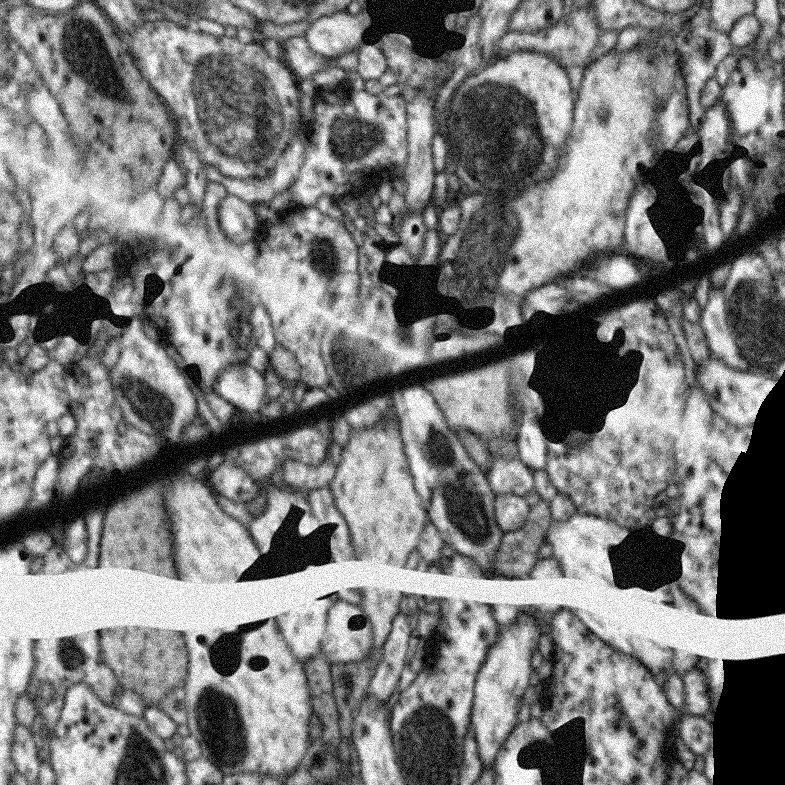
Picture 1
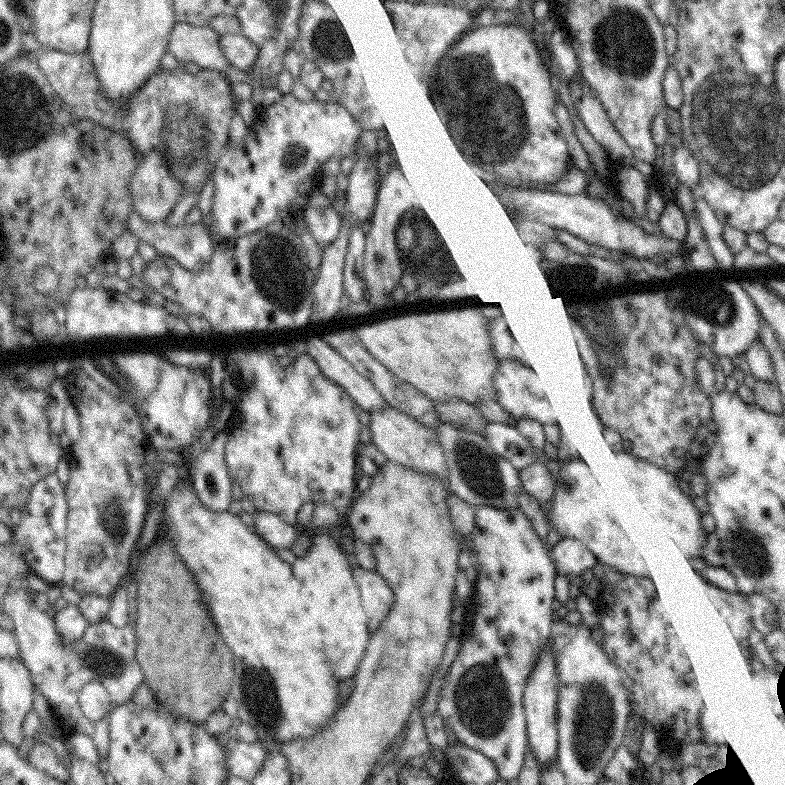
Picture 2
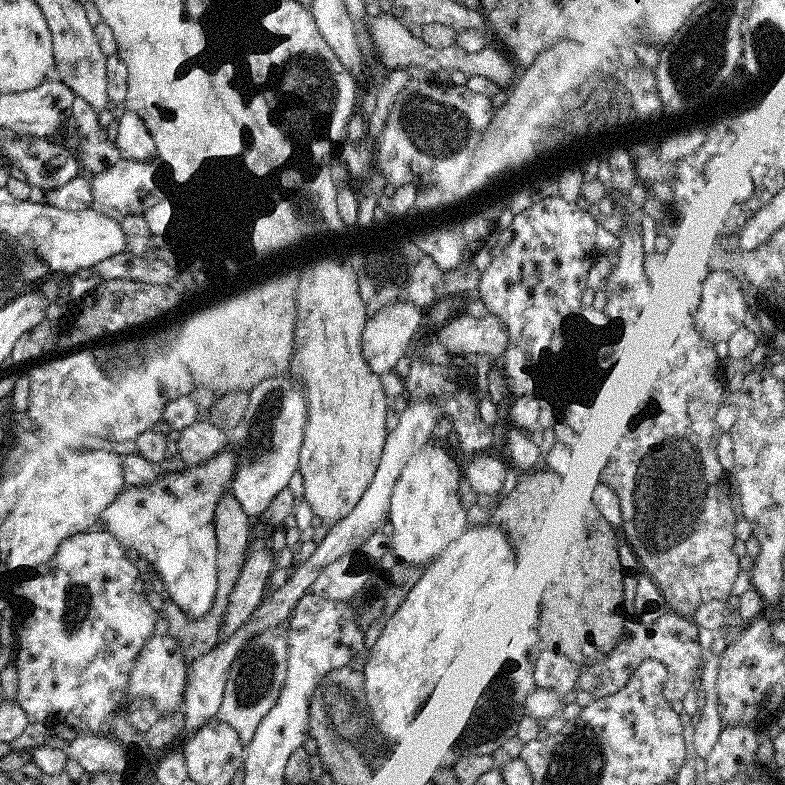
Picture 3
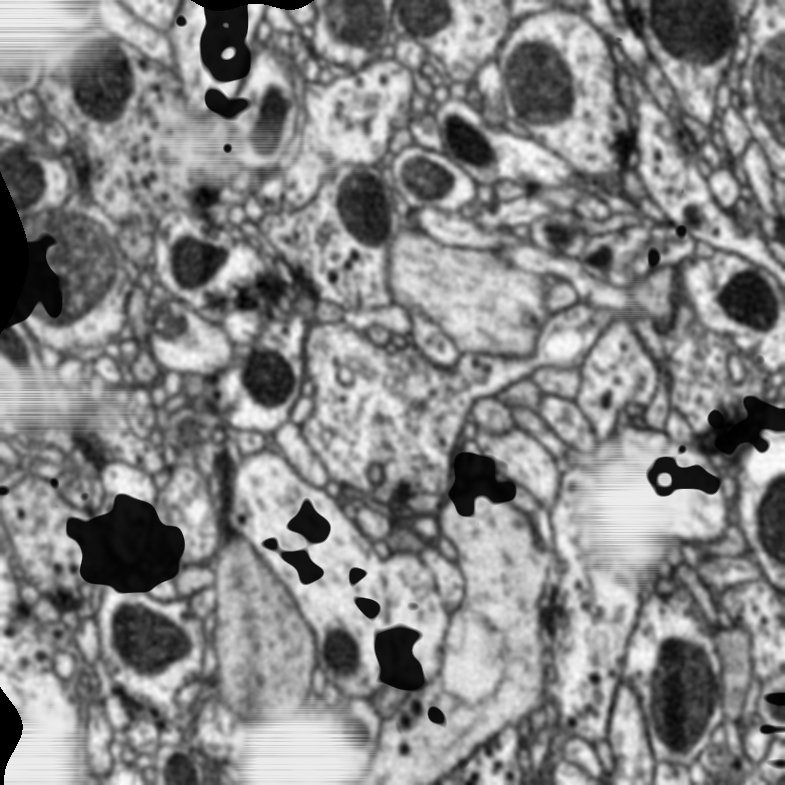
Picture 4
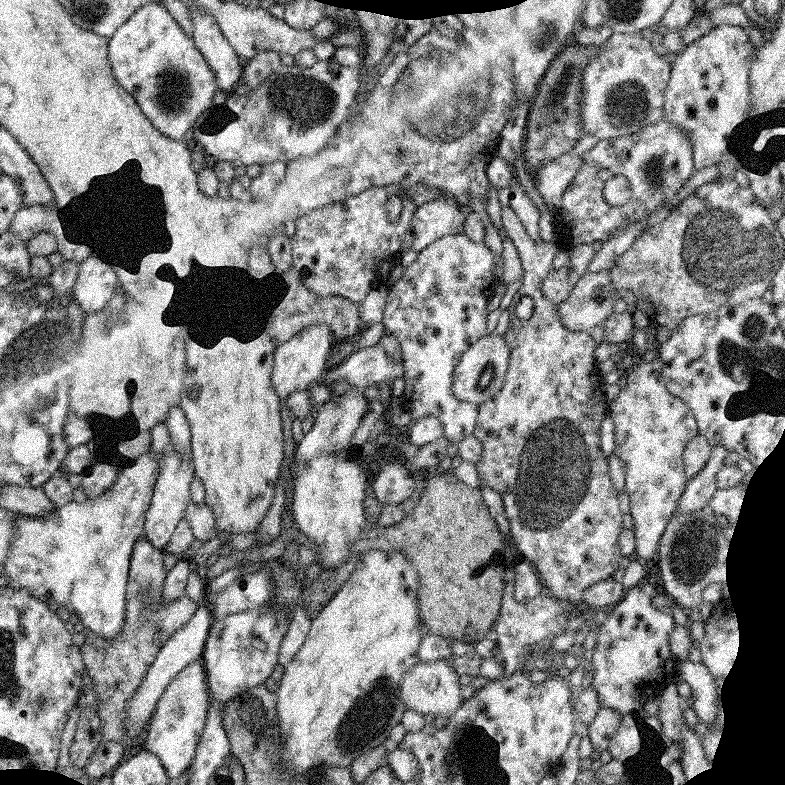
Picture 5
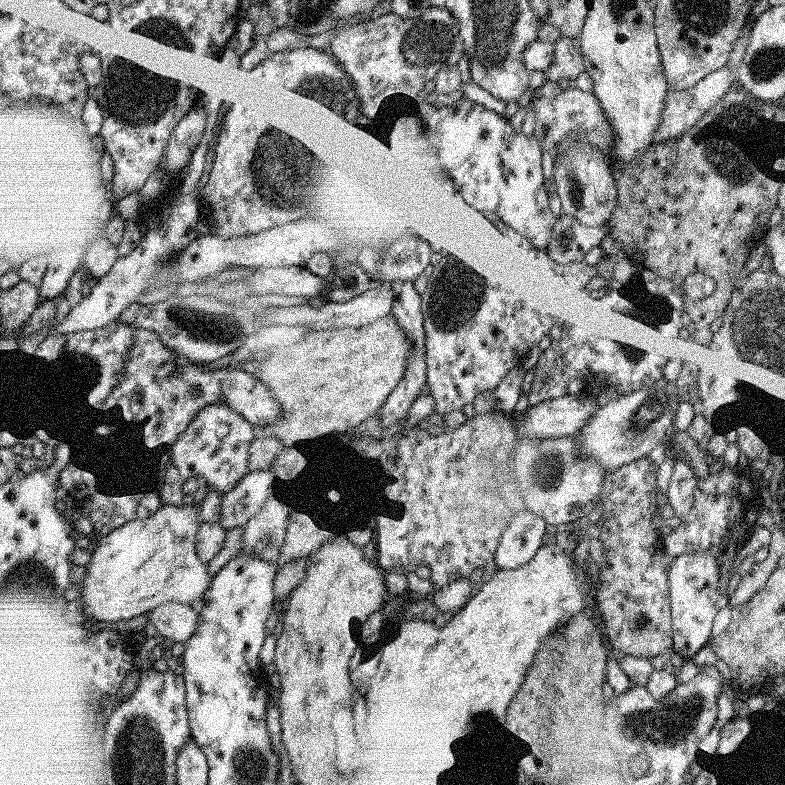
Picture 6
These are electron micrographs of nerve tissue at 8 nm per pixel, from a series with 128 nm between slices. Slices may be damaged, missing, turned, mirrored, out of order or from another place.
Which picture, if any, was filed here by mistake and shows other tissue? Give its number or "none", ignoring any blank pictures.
none

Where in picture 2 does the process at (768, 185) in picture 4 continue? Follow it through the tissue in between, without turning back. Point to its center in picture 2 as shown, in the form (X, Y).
(711, 230)

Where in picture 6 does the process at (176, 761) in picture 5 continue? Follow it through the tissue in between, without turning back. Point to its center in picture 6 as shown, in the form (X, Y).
(226, 690)

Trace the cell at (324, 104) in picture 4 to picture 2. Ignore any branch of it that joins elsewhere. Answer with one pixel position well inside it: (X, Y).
(282, 157)

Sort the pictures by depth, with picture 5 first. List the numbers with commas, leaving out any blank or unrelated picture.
5, 3, 1, 2, 6, 4

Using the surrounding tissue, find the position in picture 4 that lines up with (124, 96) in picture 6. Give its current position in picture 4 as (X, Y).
(714, 29)

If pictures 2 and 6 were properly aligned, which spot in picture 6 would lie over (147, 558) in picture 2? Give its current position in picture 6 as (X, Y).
(584, 623)

